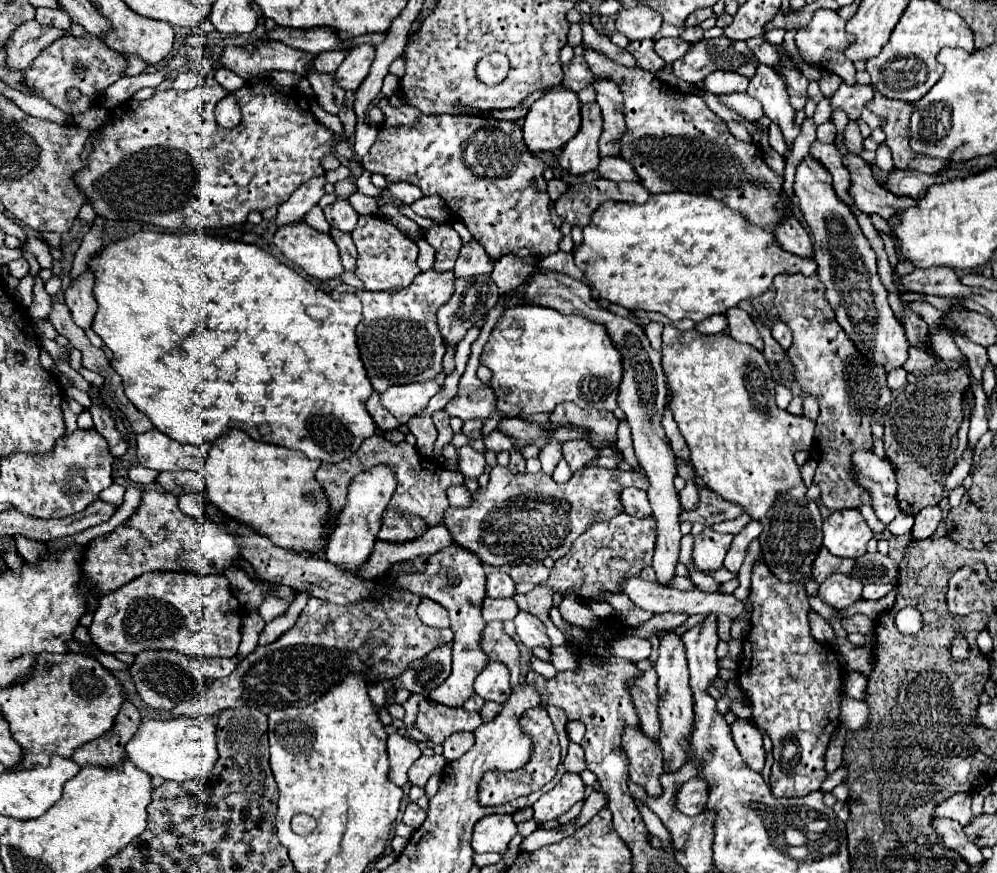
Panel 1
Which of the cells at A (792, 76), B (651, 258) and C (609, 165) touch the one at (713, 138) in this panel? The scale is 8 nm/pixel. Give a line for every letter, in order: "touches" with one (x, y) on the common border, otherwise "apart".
A: apart
B: touches (716, 199)
C: touches (631, 166)

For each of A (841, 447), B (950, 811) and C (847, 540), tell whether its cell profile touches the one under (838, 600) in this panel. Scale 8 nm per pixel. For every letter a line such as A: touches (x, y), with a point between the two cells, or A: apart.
A: apart
B: apart
C: apart

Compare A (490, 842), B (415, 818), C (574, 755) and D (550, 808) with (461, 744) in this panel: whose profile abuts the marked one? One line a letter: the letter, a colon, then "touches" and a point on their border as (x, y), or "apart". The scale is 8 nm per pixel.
A: apart
B: apart
C: apart
D: apart

